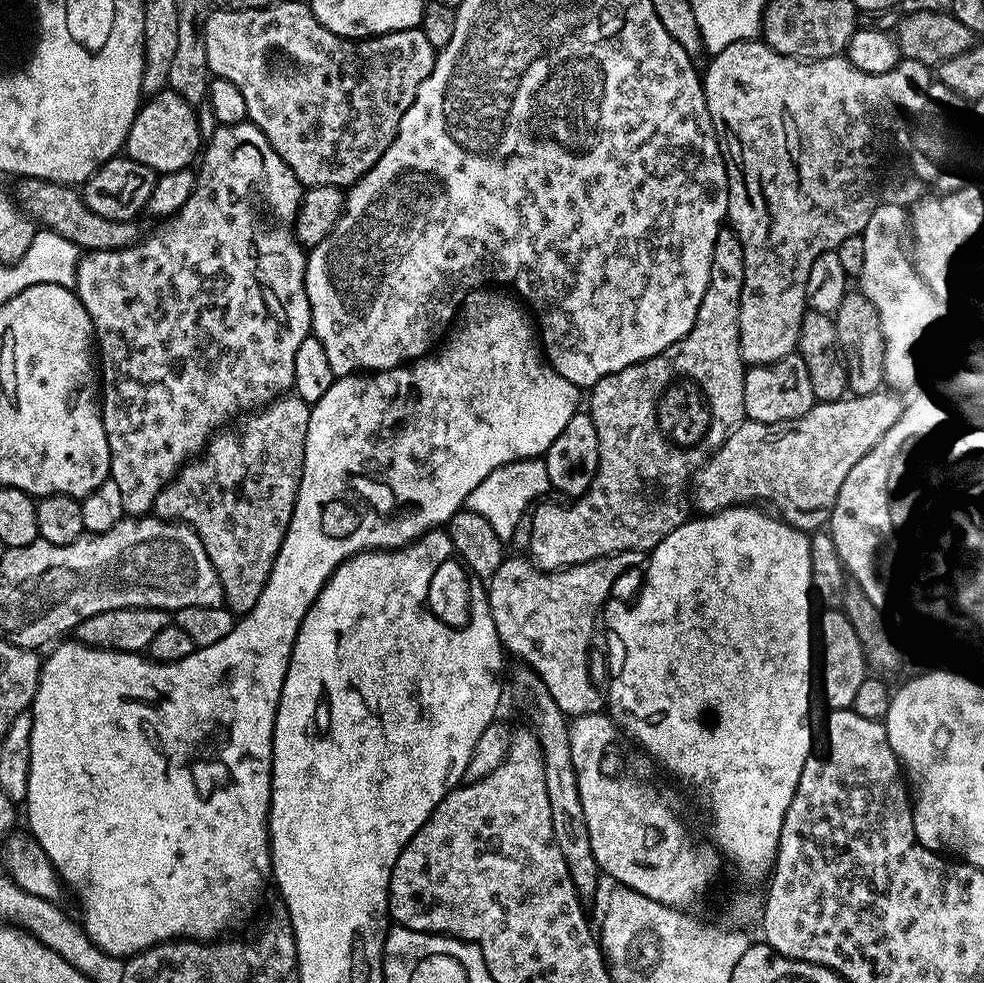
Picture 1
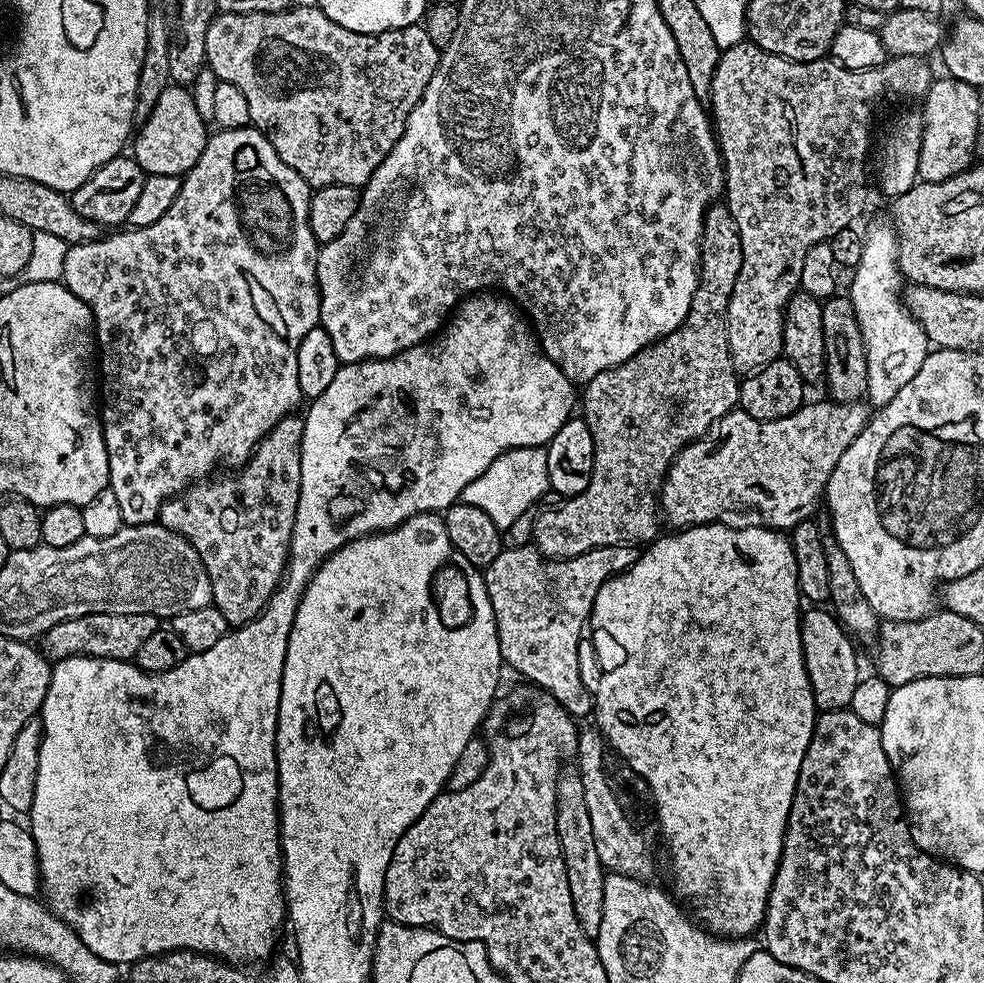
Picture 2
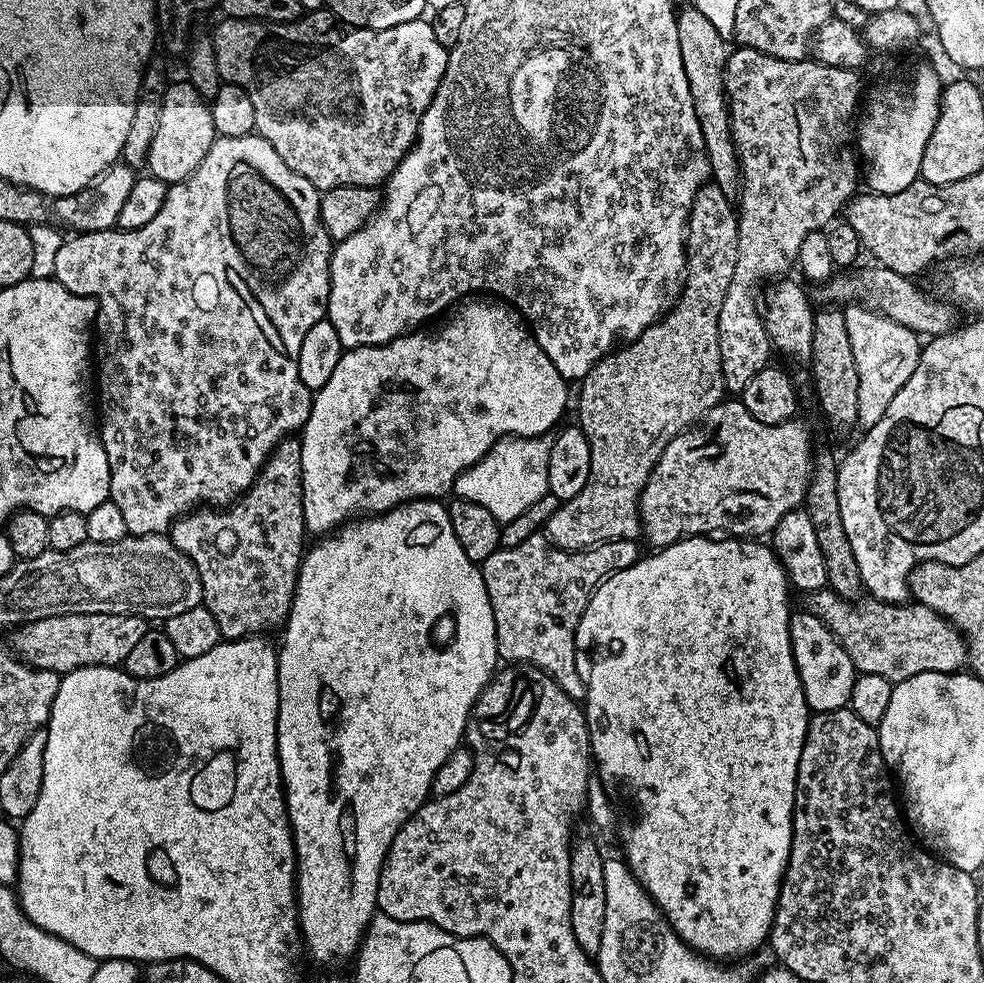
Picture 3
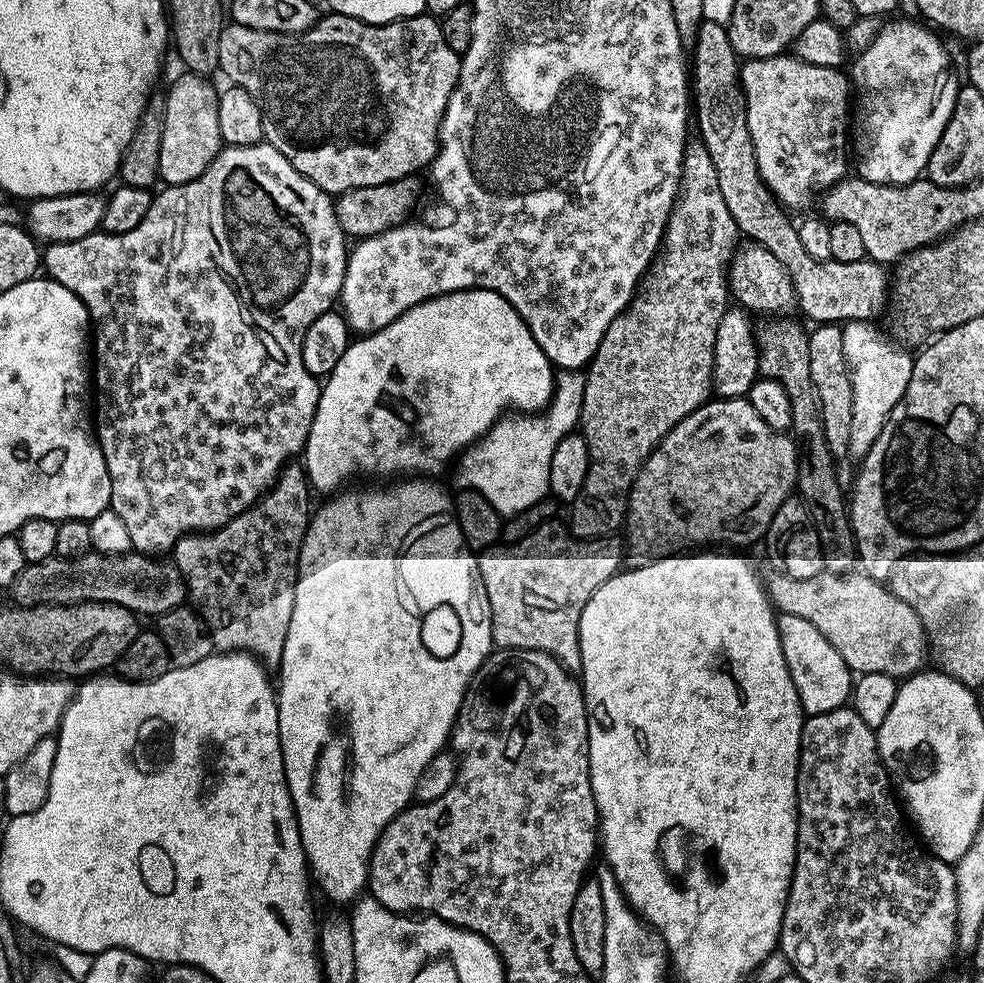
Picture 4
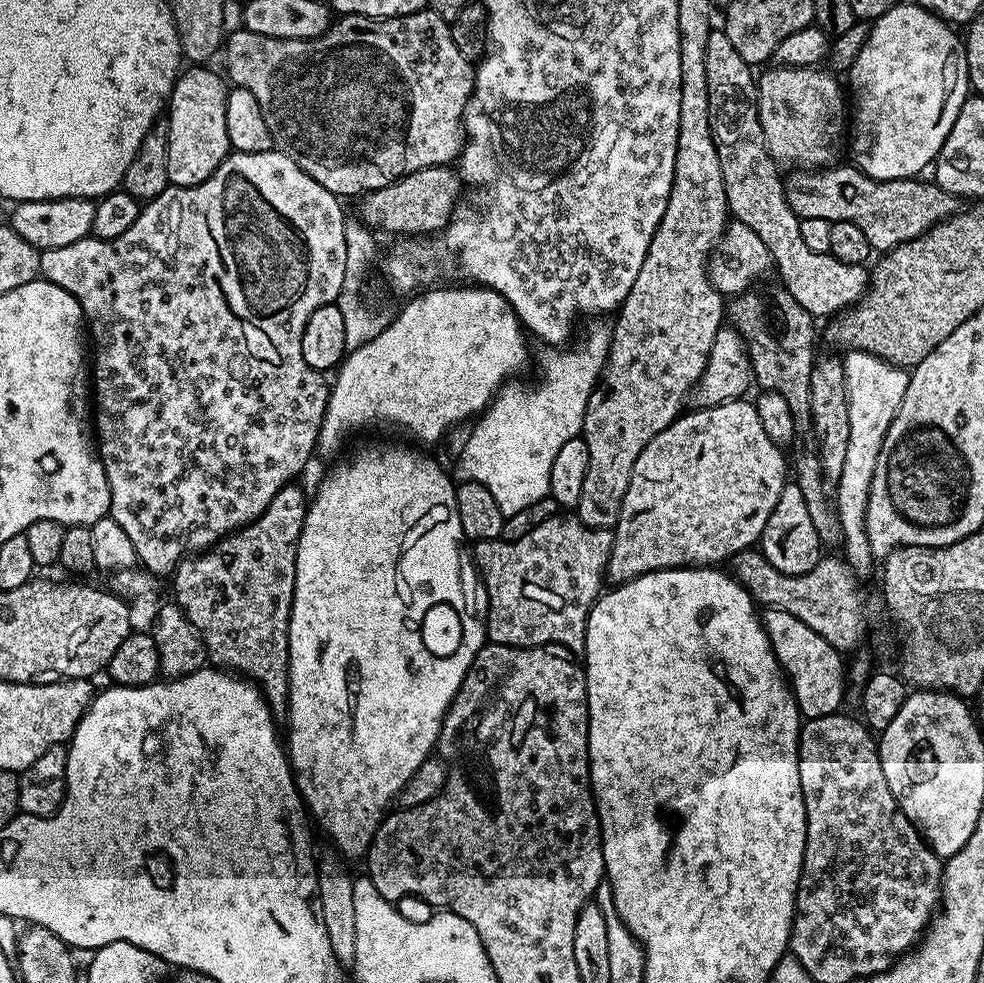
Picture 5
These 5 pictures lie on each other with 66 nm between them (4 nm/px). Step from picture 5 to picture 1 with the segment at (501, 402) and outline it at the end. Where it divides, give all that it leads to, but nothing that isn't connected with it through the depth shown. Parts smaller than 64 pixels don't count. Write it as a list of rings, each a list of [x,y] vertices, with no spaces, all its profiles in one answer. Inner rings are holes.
[[[543,459],[515,460],[486,474],[486,478],[482,478],[482,482],[478,482],[478,486],[474,486],[474,490],[468,495],[466,508],[467,511],[486,518],[486,522],[490,522],[490,526],[494,528],[494,534],[500,540],[508,542],[514,534],[514,526],[518,526],[518,518],[526,515],[543,497],[540,495],[549,491],[549,488]]]

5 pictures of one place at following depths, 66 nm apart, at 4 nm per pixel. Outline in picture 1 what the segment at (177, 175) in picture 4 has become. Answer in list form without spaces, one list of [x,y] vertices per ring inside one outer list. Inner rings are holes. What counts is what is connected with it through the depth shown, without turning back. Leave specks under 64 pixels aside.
[[[170,90],[159,92],[157,96],[147,97],[141,103],[130,126],[126,145],[128,159],[142,162],[142,166],[150,166],[157,174],[189,167],[193,163],[191,160],[197,159],[202,148],[196,111],[193,105],[187,104],[178,94]]]

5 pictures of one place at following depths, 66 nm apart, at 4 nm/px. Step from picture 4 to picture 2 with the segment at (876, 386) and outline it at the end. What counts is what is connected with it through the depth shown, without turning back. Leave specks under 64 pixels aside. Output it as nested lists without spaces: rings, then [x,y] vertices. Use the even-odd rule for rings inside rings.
[[[887,219],[872,224],[863,233],[864,249],[858,266],[851,273],[852,285],[846,295],[852,301],[858,326],[862,330],[862,342],[866,346],[867,403],[879,410],[918,374],[918,366],[930,351],[928,336],[922,326],[904,306],[901,296],[902,277],[896,263],[896,230]]]

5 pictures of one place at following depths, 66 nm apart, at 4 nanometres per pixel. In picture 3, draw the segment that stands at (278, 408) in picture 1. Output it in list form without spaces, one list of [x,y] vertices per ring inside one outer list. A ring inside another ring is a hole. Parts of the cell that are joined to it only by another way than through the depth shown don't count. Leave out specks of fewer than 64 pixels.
[[[296,438],[283,440],[276,449],[273,450],[268,460],[264,463],[264,468],[256,476],[256,480],[249,488],[244,491],[239,500],[221,507],[219,510],[213,510],[211,507],[204,506],[195,512],[189,512],[187,516],[180,516],[172,523],[170,529],[170,539],[186,558],[194,562],[198,570],[198,578],[202,578],[202,601],[203,607],[214,614],[214,622],[218,622],[218,630],[224,640],[243,640],[246,636],[259,636],[268,634],[271,628],[279,629],[288,619],[288,612],[292,609],[292,598],[296,595],[296,579],[300,577],[300,561],[303,560],[306,551],[306,529],[304,527],[304,491],[302,490],[302,450],[300,441]]]

